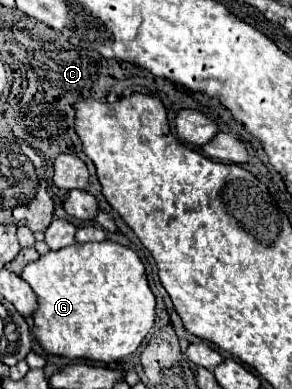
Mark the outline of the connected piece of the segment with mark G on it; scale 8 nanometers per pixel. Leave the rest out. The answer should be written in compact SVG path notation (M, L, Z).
M91 242L73 244L57 252L49 252L39 260L25 266L21 278L29 282L37 296L37 310L33 312L33 336L39 346L53 356L67 360L93 360L115 362L133 354L155 322L155 296L147 284L145 266L139 256L117 242Z

